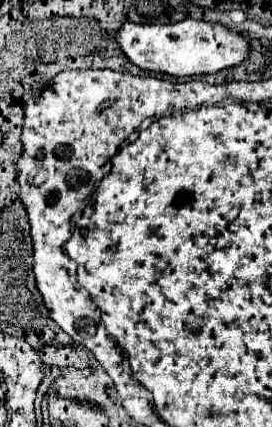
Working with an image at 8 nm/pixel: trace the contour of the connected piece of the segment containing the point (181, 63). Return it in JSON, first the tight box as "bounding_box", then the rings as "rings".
{"bounding_box":[114,20,248,76],"rings":[[[182,20],[176,24],[134,24],[124,22],[114,36],[120,52],[140,70],[168,76],[196,76],[236,66],[248,58],[248,38],[222,24],[202,20]]]}

